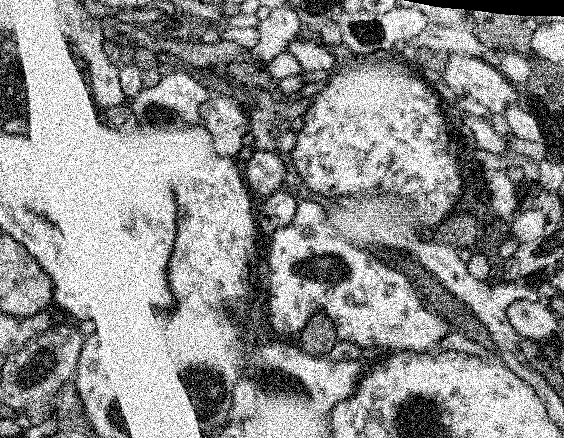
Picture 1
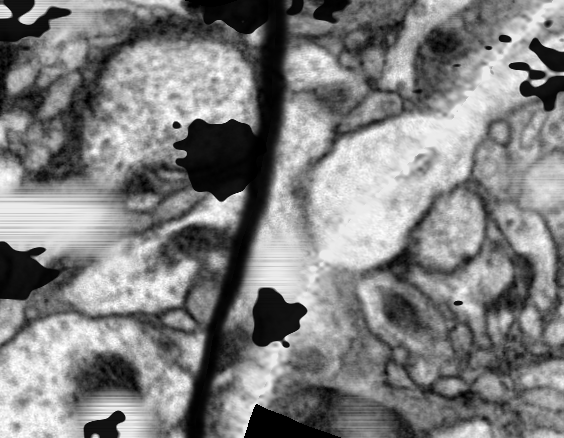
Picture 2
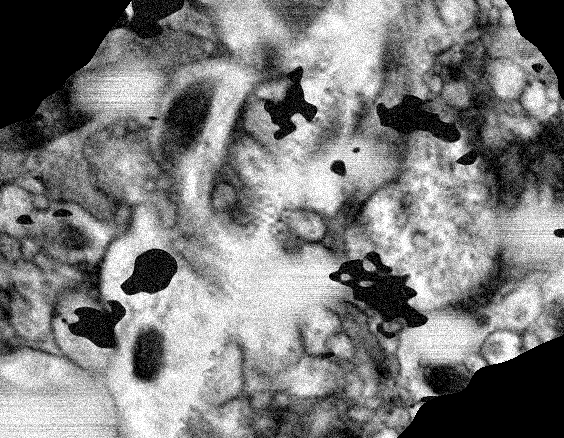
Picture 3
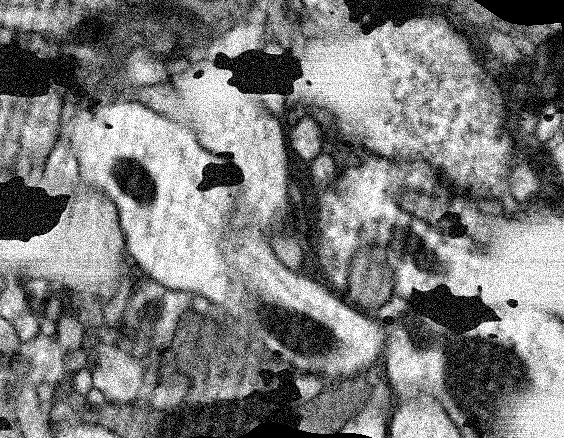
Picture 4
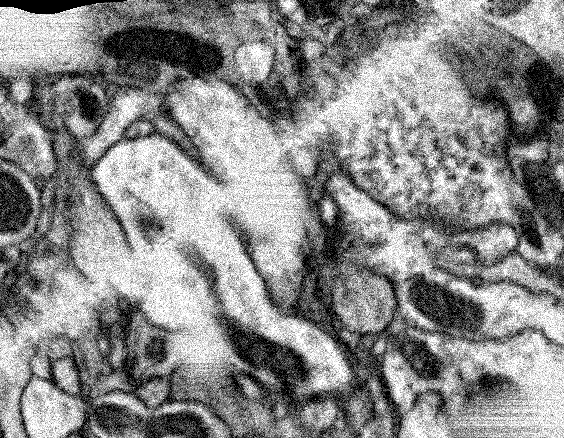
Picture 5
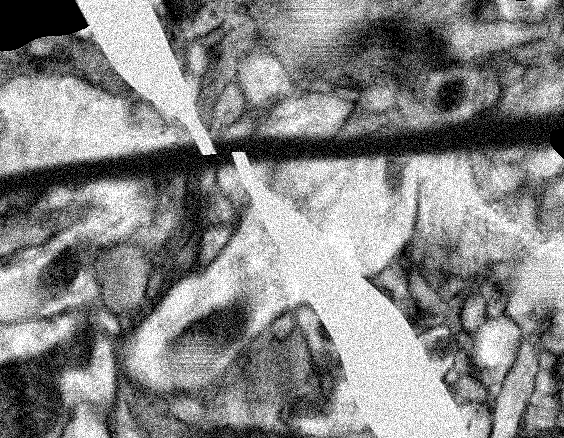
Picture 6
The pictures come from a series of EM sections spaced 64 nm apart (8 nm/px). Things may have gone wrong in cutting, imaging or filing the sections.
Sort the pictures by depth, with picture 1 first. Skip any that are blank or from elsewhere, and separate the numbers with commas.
1, 2, 3, 4, 6, 5

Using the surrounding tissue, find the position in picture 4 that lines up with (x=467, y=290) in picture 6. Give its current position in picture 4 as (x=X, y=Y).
(x=74, y=304)

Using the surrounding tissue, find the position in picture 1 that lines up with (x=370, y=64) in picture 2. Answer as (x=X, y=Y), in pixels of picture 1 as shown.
(x=134, y=82)

